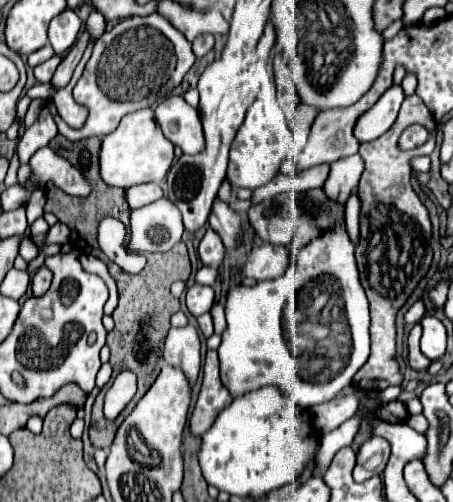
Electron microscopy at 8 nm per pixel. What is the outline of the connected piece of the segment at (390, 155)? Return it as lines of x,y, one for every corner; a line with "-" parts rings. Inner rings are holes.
419,96
405,98
395,124
387,134
379,136
375,142
365,142
359,148
359,154
365,162
363,176
359,180
359,198
361,198
361,238
355,248
355,258
359,266
359,276
363,290
371,306
371,356
363,364
363,370
355,374
355,386
365,392
381,392
387,386
401,386
403,374
397,362
396,314
407,302
409,294
425,278
431,262
431,220
427,208
421,204
419,196
411,186
411,158
430,155
435,148
437,122
433,114
423,106
-
409,124
423,124
431,136
429,140
409,152
399,150
397,140

